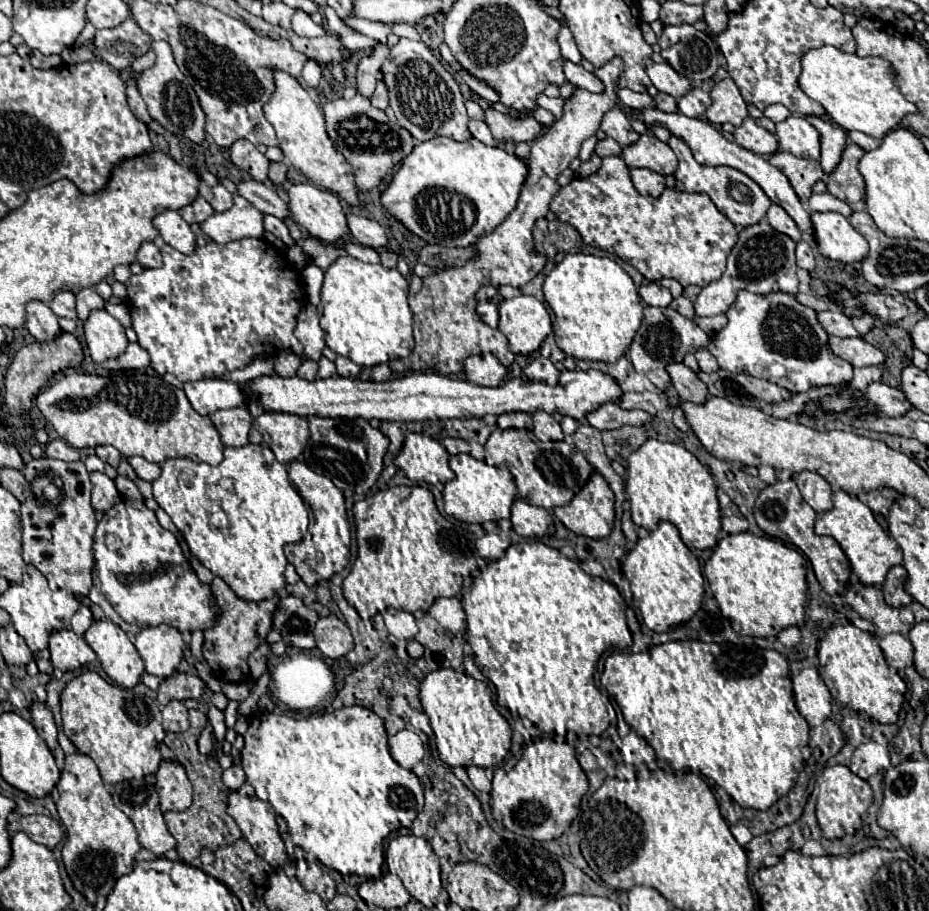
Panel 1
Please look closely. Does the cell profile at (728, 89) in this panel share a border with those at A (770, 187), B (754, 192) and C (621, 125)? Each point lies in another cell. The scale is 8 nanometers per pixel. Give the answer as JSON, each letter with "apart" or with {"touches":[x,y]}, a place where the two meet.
{"A":{"touches":[711,124]},"B":"apart","C":"apart"}

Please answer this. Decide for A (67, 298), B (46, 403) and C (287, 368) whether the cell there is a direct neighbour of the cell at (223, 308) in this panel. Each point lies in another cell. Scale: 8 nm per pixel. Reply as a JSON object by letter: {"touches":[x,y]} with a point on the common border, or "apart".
{"A":"apart","B":{"touches":[155,371]},"C":{"touches":[289,349]}}

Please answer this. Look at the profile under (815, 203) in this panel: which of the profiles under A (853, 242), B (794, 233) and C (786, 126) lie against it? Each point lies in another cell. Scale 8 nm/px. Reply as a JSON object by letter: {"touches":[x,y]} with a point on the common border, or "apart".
{"A":{"touches":[831,211]},"B":"apart","C":"apart"}

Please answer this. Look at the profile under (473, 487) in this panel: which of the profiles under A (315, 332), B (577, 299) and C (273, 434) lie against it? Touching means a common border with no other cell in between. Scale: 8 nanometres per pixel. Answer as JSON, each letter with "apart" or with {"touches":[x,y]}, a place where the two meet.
{"A":"apart","B":"apart","C":"apart"}

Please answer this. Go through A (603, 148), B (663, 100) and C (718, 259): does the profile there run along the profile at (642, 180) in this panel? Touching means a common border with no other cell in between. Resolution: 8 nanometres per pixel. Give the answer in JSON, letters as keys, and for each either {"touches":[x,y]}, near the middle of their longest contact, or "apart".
{"A":"apart","B":"apart","C":{"touches":[639,192]}}

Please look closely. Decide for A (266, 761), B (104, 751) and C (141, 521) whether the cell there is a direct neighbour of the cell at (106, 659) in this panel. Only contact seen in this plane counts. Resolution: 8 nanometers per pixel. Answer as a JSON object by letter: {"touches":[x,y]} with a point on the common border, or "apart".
{"A":"apart","B":{"touches":[123,687]},"C":{"touches":[112,621]}}

